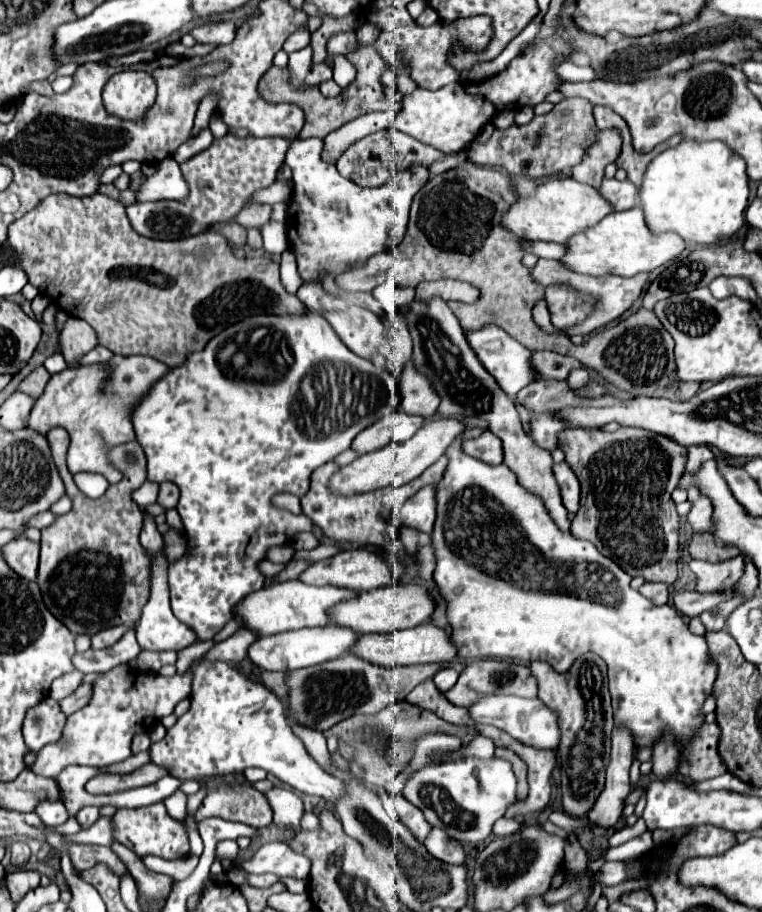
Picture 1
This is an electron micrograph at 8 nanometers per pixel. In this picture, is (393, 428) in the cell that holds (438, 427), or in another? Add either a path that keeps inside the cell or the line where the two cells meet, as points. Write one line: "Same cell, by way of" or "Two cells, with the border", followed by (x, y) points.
Two cells, with the border (359, 454), (377, 451), (386, 447), (391, 442), (411, 439), (418, 432), (418, 429), (425, 425), (426, 419)

